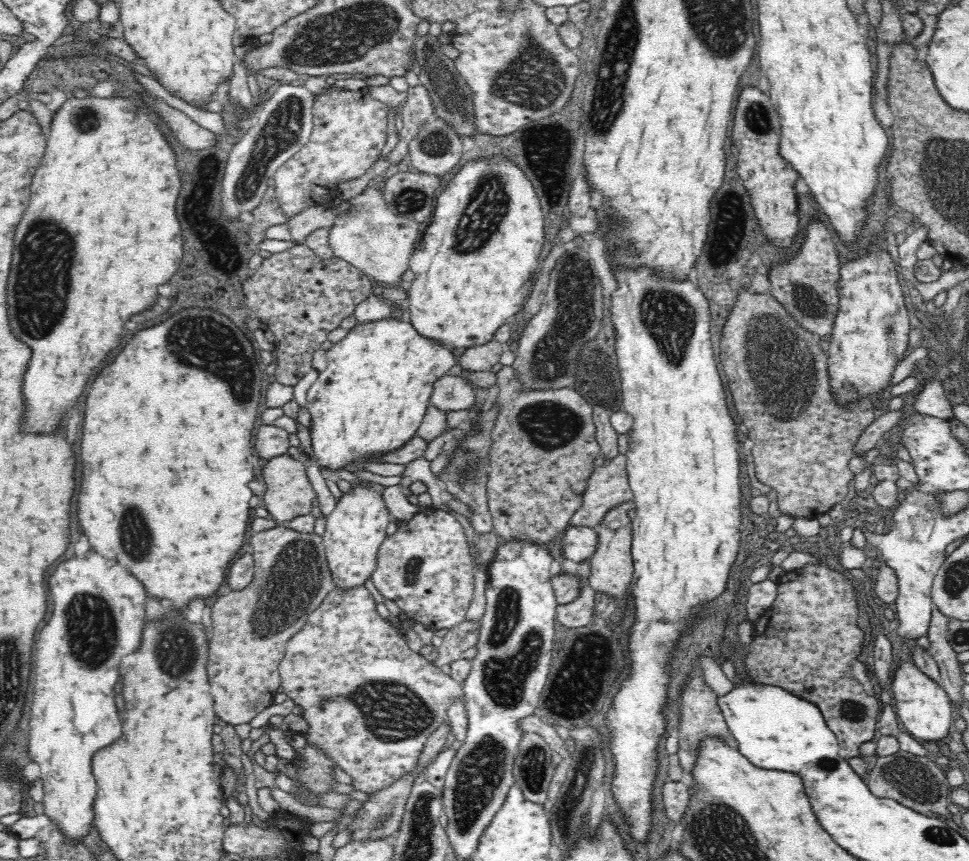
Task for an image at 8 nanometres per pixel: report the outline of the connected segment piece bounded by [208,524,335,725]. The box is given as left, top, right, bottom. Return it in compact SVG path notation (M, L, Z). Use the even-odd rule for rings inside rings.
M280 524L270 530L257 532L251 538L250 546L255 565L254 580L242 592L238 592L238 598L236 592L228 592L218 596L212 606L208 678L214 700L213 710L218 718L234 725L249 723L273 704L272 700L281 686L279 664L284 658L288 640L300 632L310 613L335 588L322 537L316 533L296 532Z

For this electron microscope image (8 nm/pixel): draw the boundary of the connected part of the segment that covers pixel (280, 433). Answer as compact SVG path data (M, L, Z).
M262 425L256 432L254 451L258 458L270 460L276 456L282 456L290 448L287 430L272 425Z

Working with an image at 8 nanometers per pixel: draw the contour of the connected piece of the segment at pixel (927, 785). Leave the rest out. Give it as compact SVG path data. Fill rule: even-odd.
M899 750L890 756L879 756L875 766L865 775L866 784L878 798L891 798L920 813L936 812L952 818L948 811L950 785L945 770L932 757L920 757Z

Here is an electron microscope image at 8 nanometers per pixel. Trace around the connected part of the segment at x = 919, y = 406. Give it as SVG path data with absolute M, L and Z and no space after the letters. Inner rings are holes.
M932 376L923 386L916 389L918 396L914 398L914 410L919 413L943 419L953 417L952 404L948 401L942 381Z

